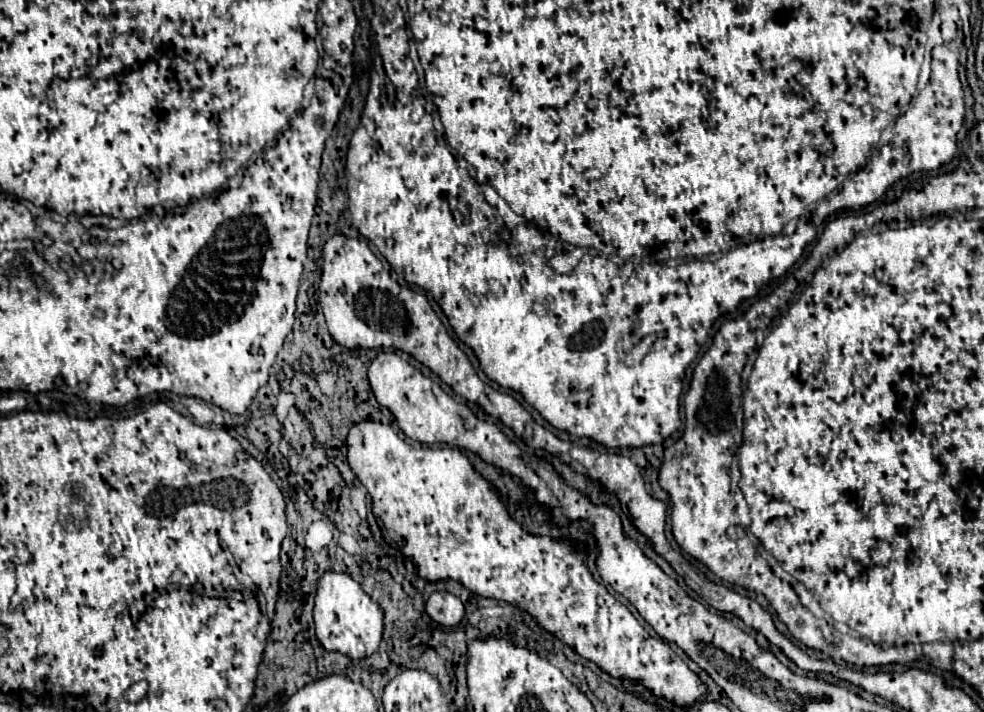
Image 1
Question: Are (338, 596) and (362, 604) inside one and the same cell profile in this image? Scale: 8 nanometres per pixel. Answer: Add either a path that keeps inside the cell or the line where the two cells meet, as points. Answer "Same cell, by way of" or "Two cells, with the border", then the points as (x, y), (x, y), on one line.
Same cell, by way of (350, 599), (357, 608)

